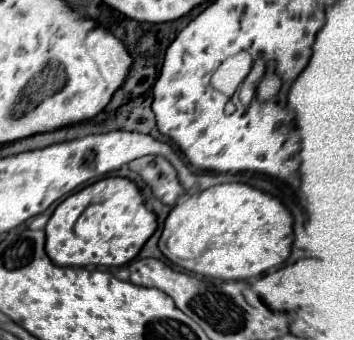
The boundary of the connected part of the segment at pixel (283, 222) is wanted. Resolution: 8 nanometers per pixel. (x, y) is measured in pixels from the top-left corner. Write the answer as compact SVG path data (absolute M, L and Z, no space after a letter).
M230 182L212 186L208 190L202 190L200 194L192 194L182 204L178 202L164 222L158 248L172 264L188 272L216 280L248 280L282 266L292 252L292 242L294 218L280 198L248 184Z

